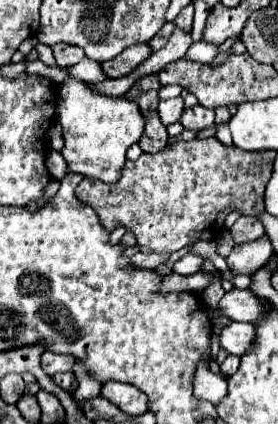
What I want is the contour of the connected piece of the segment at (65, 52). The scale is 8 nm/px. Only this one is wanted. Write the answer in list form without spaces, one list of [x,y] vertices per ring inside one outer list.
[[[57,44],[57,46],[53,46],[53,56],[55,56],[57,66],[67,68],[67,66],[73,66],[79,60],[83,60],[85,52],[77,46],[71,46],[71,44]]]

